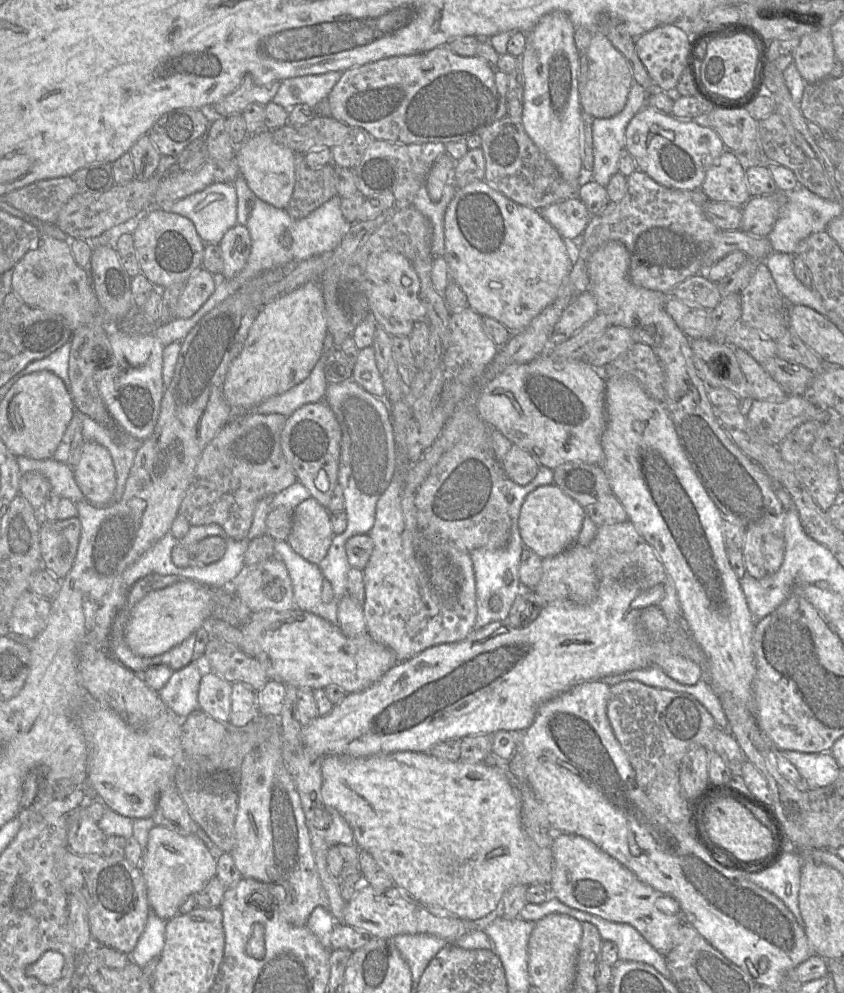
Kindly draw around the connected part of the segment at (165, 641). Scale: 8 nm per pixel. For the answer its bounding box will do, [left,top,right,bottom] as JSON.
[125,580,211,657]

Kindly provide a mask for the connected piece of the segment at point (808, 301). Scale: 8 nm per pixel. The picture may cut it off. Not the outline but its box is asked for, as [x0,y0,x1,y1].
[764,252,826,315]

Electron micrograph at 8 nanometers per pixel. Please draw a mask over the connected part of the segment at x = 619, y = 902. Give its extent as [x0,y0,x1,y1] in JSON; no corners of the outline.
[551,832,682,956]

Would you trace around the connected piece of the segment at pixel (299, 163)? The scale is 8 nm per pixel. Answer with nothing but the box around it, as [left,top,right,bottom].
[285,154,337,220]

